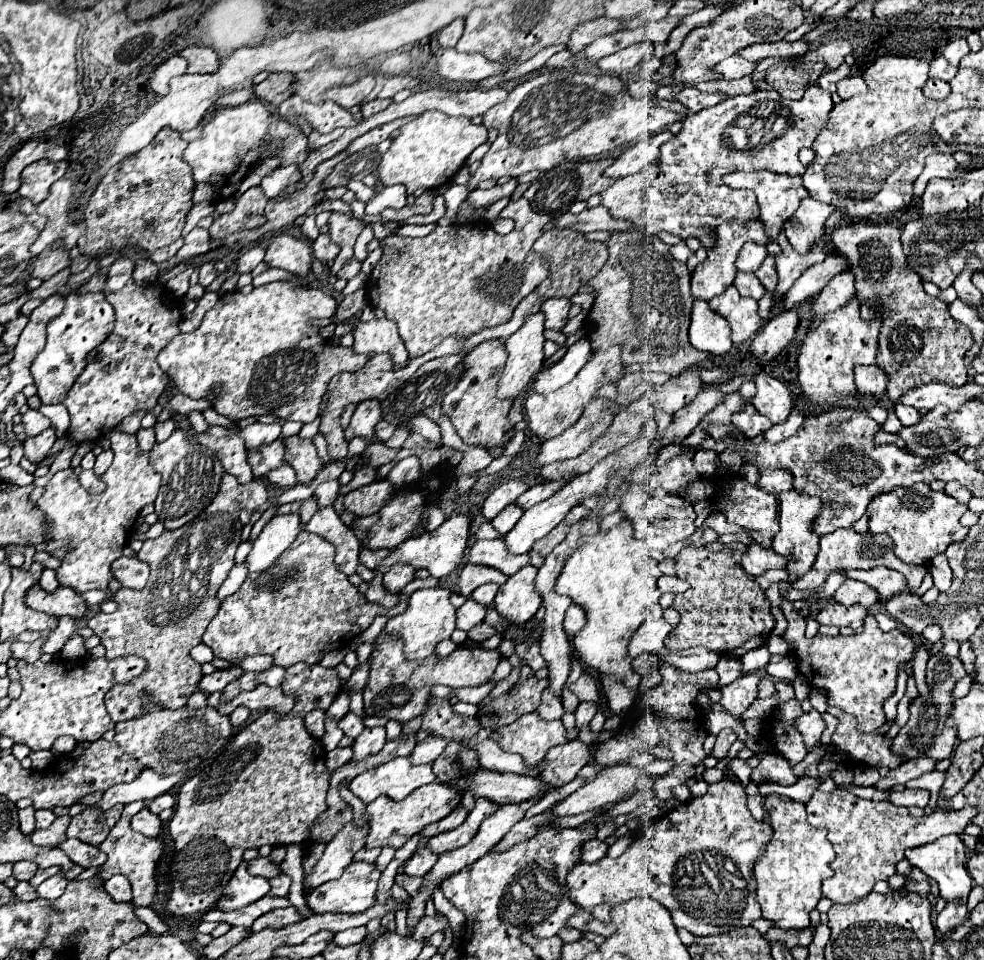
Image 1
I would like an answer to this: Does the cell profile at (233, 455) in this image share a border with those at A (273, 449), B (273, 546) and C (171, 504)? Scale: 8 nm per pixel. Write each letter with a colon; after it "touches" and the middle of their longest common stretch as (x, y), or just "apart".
A: touches (249, 464)
B: apart
C: touches (208, 449)

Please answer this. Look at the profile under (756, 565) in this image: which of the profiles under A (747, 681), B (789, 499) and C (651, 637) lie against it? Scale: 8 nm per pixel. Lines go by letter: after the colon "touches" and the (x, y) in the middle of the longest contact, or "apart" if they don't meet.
A: apart
B: touches (780, 554)
C: apart

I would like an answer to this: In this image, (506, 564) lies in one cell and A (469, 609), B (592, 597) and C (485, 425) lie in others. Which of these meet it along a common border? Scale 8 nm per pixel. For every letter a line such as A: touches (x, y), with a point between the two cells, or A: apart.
A: apart
B: apart
C: apart

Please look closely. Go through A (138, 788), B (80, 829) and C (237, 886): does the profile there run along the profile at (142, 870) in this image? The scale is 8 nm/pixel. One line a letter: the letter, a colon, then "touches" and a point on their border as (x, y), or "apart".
A: touches (134, 801)
B: touches (112, 826)
C: apart

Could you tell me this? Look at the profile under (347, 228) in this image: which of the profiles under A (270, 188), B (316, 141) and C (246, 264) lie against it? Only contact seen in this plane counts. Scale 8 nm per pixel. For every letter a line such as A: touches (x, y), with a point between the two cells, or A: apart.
A: apart
B: apart
C: apart

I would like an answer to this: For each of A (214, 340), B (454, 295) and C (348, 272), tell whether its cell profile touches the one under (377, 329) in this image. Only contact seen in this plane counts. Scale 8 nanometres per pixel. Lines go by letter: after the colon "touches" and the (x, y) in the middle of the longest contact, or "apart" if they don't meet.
A: touches (358, 353)
B: touches (399, 334)
C: apart

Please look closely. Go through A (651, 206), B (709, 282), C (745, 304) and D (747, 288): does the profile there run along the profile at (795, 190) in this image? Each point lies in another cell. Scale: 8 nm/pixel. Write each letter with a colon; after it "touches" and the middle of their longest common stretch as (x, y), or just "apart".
A: touches (751, 189)
B: touches (764, 229)
C: apart
D: apart

